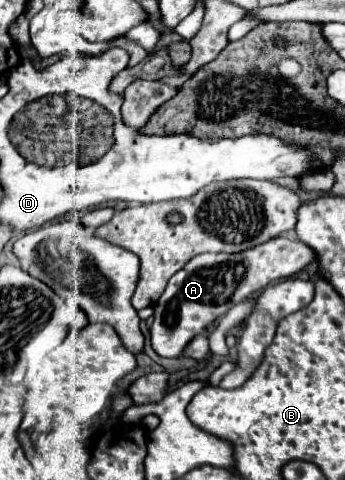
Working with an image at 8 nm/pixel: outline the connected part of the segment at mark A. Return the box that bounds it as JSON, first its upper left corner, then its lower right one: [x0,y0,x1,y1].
[150,237,316,357]

